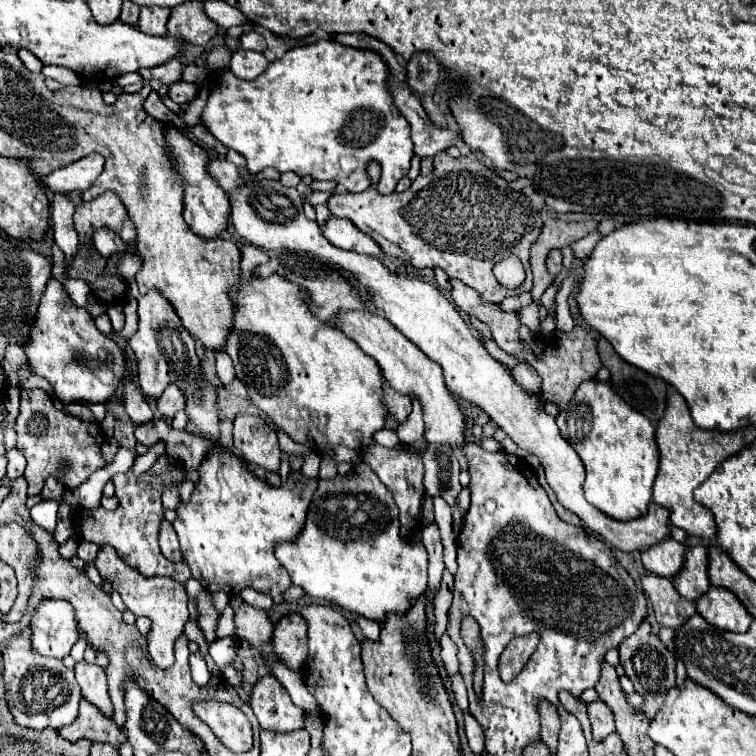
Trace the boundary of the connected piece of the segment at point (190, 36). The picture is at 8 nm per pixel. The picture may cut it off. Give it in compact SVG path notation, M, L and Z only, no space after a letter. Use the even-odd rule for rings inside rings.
M186 1L174 7L168 19L168 37L192 45L206 45L216 35L216 29L218 25L206 17L198 1Z

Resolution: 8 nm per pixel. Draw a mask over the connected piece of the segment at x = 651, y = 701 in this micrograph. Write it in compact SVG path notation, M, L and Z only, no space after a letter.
M642 621L642 625L638 627L638 631L630 637L626 637L620 647L620 665L624 667L626 675L630 677L630 681L634 683L636 691L644 697L644 707L642 711L648 711L648 717L652 719L658 709L664 703L664 697L668 693L668 689L676 683L676 673L674 673L674 655L664 647L664 643L652 633L650 623Z

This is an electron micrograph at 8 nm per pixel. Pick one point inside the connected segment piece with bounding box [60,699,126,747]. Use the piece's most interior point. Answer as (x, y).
(92, 724)

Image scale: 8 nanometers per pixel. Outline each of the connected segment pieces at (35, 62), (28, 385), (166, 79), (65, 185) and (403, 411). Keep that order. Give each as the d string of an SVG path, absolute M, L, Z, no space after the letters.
M20 49L20 51L18 51L18 57L22 59L22 63L24 63L30 71L40 71L40 69L42 69L42 61L40 61L38 57L34 57L30 51Z
M30 373L29 378L27 379L26 383L23 383L20 387L22 390L24 389L34 389L34 388L41 388L44 389L49 394L52 394L53 388L50 383L43 377L37 375L36 373Z
M170 59L158 67L150 67L144 71L144 75L148 75L150 79L160 79L162 83L176 83L182 79L182 63L178 59Z
M92 153L42 177L42 185L52 193L86 191L98 179L102 169L104 169L104 157Z
M384 383L384 403L388 405L390 415L394 415L400 423L404 423L406 417L410 415L410 397L406 397L406 395L402 397L402 395L394 393L388 383Z

